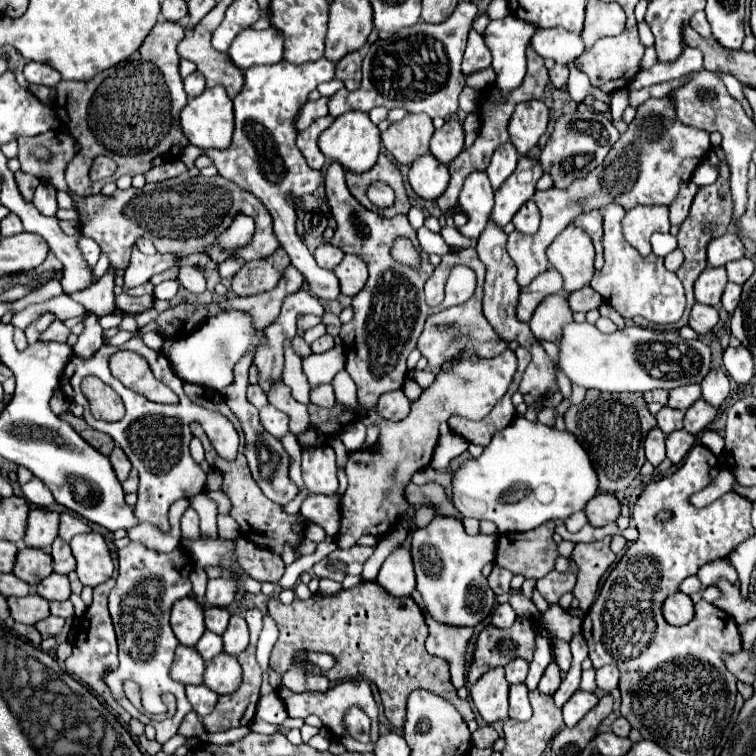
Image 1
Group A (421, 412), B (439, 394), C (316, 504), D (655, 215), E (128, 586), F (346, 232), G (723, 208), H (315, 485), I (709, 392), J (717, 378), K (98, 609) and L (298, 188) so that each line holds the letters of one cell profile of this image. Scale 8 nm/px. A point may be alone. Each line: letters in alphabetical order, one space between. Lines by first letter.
A B
C
D
E
F
G
H
I J
K
L

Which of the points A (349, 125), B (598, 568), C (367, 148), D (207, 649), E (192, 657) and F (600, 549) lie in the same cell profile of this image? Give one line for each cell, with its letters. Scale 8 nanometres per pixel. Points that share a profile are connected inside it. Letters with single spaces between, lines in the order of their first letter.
A C
B F
D
E

